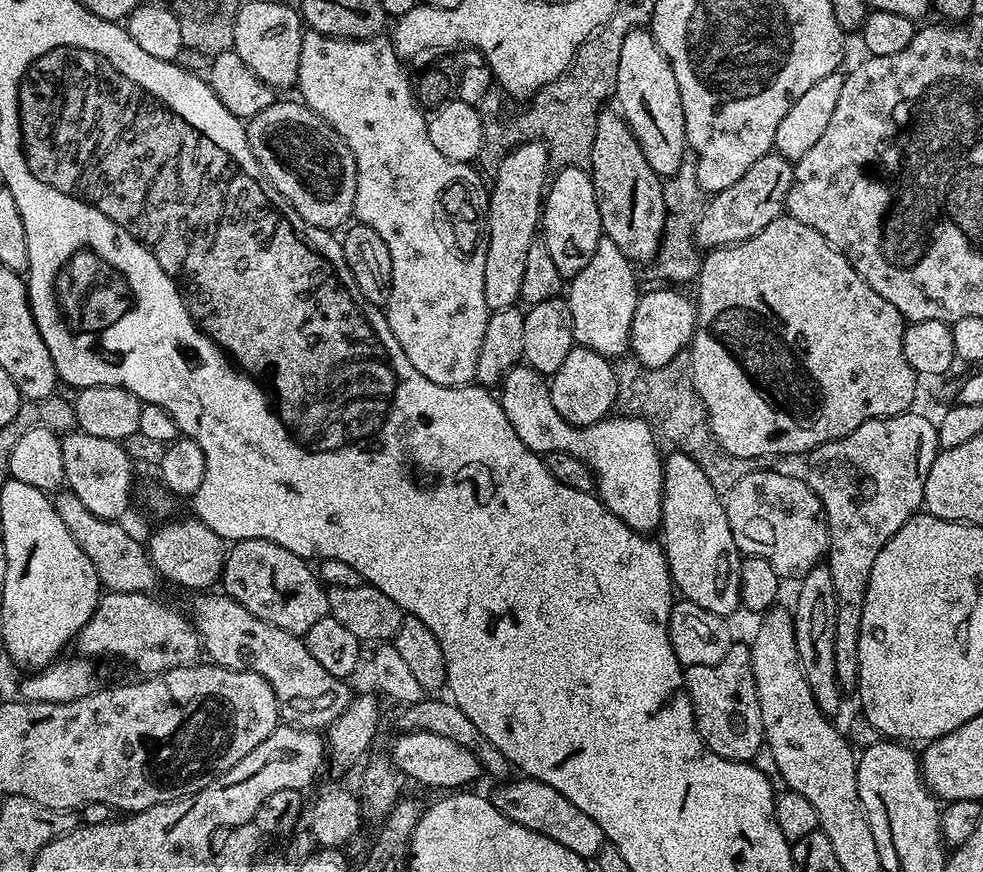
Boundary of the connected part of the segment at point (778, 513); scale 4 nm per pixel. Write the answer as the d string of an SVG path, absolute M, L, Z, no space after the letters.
M768 471L749 472L739 478L740 480L724 498L727 522L730 523L736 548L743 555L760 556L770 562L770 566L773 566L780 579L799 580L827 553L828 526L824 518L824 508L816 492L801 477L790 478Z

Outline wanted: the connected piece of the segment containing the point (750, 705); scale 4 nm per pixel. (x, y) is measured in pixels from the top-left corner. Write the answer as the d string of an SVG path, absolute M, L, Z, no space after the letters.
M733 643L732 649L722 658L722 662L710 666L687 666L683 669L684 691L688 693L688 701L692 707L692 717L696 719L696 733L704 741L709 752L718 754L727 760L752 762L757 758L760 748L765 747L764 727L762 726L762 710L758 702L758 686L752 673L752 649L747 643Z

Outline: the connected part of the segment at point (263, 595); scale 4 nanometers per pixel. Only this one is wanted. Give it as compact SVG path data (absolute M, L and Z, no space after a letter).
M237 540L227 549L224 558L223 591L267 624L303 634L314 622L328 615L325 585L313 565L311 568L308 564L311 563L305 557L269 540Z

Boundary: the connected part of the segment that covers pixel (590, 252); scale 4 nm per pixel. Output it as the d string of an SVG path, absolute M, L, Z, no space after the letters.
M561 168L555 173L556 177L551 177L550 183L546 188L546 195L542 200L542 239L546 242L547 248L550 250L550 258L554 258L554 267L557 268L561 278L571 278L576 276L586 266L586 262L590 262L590 258L594 258L594 250L598 250L598 242L602 235L598 202L595 200L594 186L592 185L592 177L585 169L582 168Z

